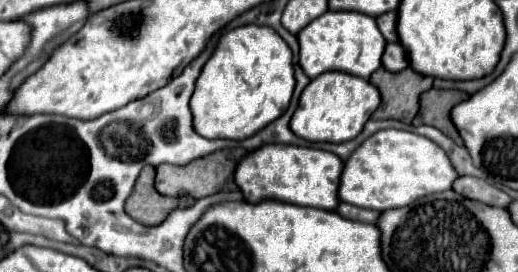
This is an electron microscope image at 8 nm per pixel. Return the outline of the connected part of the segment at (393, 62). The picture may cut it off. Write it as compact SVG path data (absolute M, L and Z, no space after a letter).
M386 43L386 49L384 49L384 55L382 55L382 65L392 71L392 73L398 73L402 69L408 67L408 61L406 61L406 53L402 49L400 43Z

